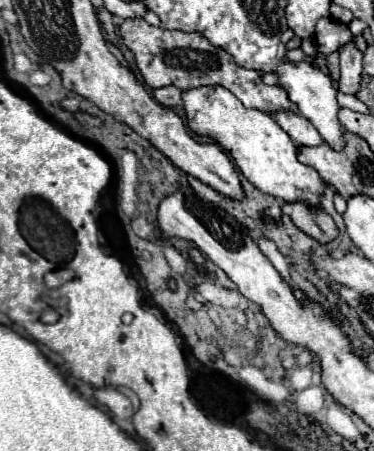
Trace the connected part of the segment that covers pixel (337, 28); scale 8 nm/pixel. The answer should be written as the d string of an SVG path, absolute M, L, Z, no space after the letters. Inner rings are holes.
M325 17L325 19L319 19L317 25L323 25L323 41L315 39L313 45L315 45L315 51L317 51L317 63L319 65L325 65L325 57L333 51L337 51L341 45L345 45L347 41L353 39L349 27L345 23L339 23L331 17ZM321 43L323 43L323 51L321 51Z

